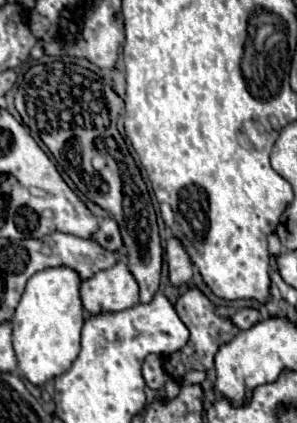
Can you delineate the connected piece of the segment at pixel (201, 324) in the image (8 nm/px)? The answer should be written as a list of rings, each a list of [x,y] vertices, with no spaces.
[[[197,288],[187,290],[187,292],[177,300],[175,310],[177,310],[181,322],[189,328],[191,336],[189,336],[189,342],[187,342],[179,352],[169,354],[169,356],[163,358],[167,372],[169,372],[173,378],[181,378],[187,370],[211,370],[211,368],[213,368],[213,356],[217,354],[219,346],[231,342],[231,340],[235,338],[235,334],[237,334],[237,328],[231,324],[231,320],[219,318],[219,316],[215,314],[215,306],[213,306]]]

